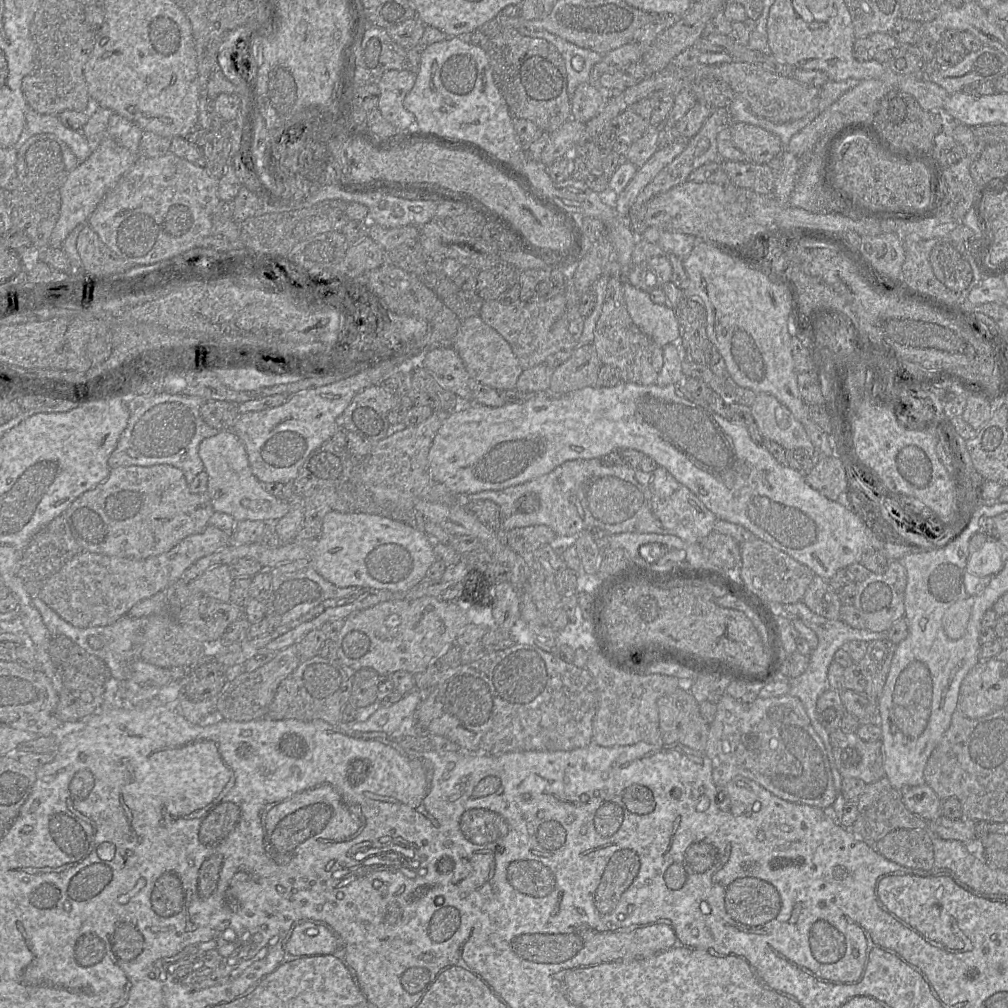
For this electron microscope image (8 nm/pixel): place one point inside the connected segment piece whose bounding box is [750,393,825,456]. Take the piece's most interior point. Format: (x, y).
(775, 422)

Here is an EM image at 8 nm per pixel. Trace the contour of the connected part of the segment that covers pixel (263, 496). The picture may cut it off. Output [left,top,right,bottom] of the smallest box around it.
[198,430,290,522]

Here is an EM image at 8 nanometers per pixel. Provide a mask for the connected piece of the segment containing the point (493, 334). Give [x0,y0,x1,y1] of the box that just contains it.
[452,315,524,391]

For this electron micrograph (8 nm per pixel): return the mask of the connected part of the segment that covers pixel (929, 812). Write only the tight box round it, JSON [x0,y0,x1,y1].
[899,783,941,822]

